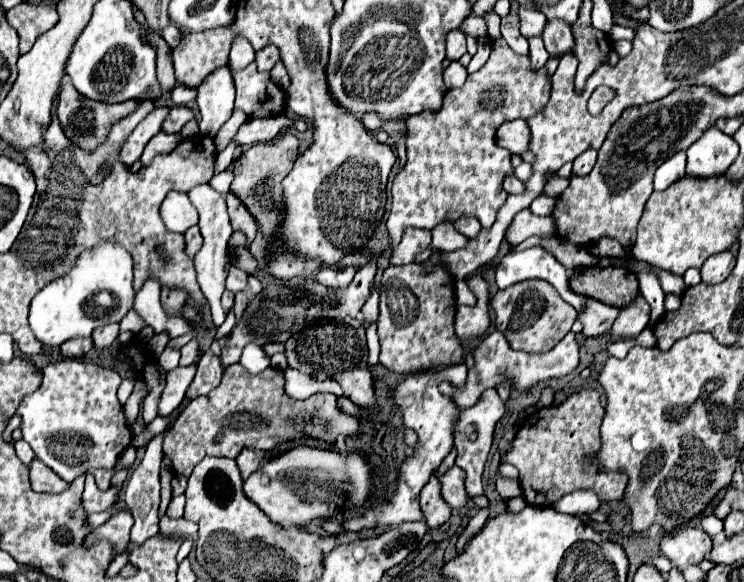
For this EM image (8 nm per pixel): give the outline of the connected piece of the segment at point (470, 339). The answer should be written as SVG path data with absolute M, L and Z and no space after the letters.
M481 276L467 280L477 296L477 306L456 306L455 334L461 340L465 354L471 354L475 340L479 340L489 328L489 294L487 282Z

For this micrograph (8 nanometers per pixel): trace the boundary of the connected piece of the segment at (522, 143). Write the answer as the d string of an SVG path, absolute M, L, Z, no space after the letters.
M511 120L497 128L497 144L511 154L521 154L529 144L529 128L525 128L525 120Z

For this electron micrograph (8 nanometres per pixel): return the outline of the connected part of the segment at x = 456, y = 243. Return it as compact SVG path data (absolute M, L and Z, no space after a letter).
M443 222L431 230L432 241L428 248L414 258L414 262L421 263L428 260L431 252L435 249L441 251L453 251L466 247L469 238L460 234L450 222Z

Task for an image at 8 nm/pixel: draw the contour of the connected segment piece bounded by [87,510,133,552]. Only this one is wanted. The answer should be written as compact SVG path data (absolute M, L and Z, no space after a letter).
M129 510L117 512L113 514L105 524L101 524L97 530L93 530L93 534L87 538L87 544L91 544L93 540L109 540L117 552L121 552L127 544L129 544L129 532L133 526L133 516Z

